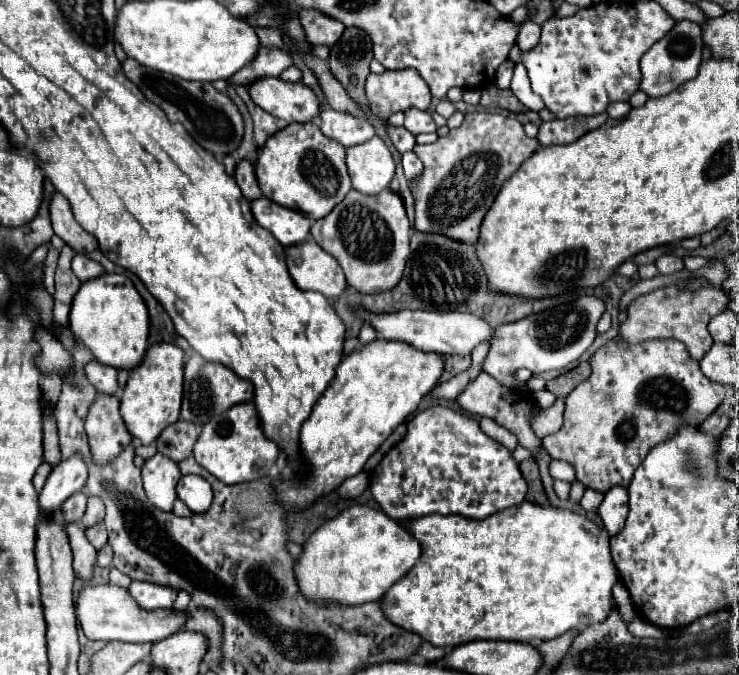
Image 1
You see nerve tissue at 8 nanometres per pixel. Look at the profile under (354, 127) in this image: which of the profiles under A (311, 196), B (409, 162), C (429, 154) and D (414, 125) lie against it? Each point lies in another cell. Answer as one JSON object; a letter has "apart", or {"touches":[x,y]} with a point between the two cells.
{"A":{"touches":[331,138]},"B":"apart","C":"apart","D":"apart"}

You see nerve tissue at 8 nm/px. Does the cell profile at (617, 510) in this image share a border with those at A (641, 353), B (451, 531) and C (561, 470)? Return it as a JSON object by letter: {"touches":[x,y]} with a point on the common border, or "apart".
{"A":{"touches":[615,484]},"B":{"touches":[606,530]},"C":"apart"}

